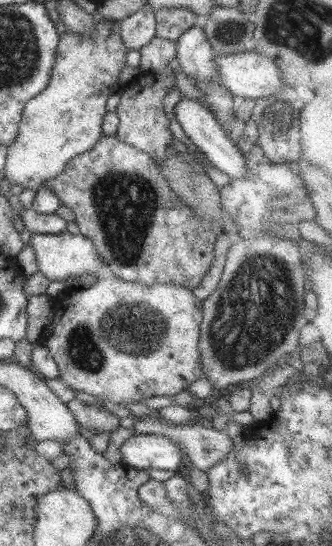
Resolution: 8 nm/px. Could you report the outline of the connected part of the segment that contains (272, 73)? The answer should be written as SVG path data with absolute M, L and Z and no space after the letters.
M253 51L215 55L219 84L238 101L263 99L283 85L282 72L273 62Z

